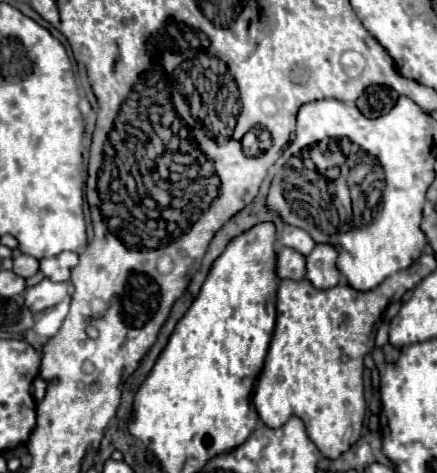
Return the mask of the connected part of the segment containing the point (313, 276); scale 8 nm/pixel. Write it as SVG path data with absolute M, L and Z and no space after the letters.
M319 243L309 255L307 255L307 279L317 289L329 289L335 287L341 281L341 273L335 267L335 247L327 243Z

